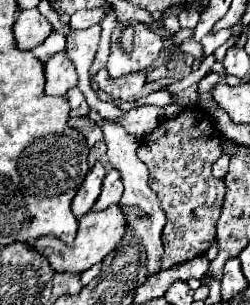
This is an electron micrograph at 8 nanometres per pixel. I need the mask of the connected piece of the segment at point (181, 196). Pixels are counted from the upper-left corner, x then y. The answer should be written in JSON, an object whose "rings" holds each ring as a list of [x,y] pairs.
{"rings":[[[185,107],[177,117],[163,117],[163,121],[141,139],[137,155],[149,167],[149,187],[157,193],[161,207],[167,215],[167,225],[163,227],[163,235],[161,235],[161,241],[165,247],[165,255],[161,257],[161,269],[171,269],[183,261],[201,257],[211,247],[211,241],[217,239],[215,223],[221,213],[225,183],[223,179],[215,179],[211,175],[211,165],[219,159],[223,141],[225,139],[215,129],[211,115],[197,107]]]}

